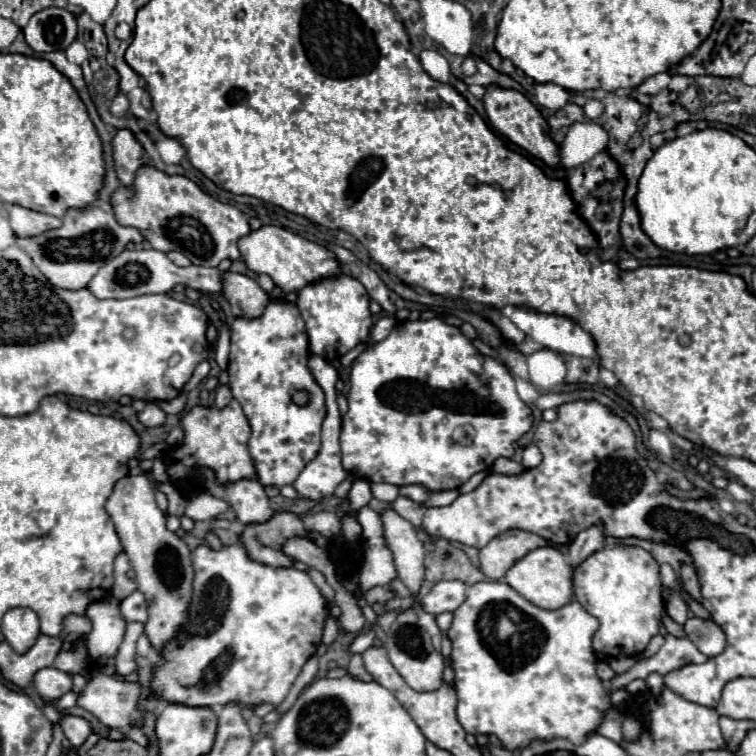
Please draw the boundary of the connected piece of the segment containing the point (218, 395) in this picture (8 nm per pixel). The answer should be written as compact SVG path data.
M219 386L219 388L215 390L215 406L217 406L217 408L227 406L231 400L233 400L233 396L231 396L229 386Z

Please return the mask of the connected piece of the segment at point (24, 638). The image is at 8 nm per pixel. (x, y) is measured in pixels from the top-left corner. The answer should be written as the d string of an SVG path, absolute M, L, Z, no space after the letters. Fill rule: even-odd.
M13 608L3 616L1 632L3 632L5 640L11 644L11 648L15 652L23 654L35 644L37 636L41 634L39 618L29 608Z

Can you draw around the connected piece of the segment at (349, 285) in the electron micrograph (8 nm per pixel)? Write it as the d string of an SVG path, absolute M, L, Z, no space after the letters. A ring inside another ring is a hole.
M337 276L335 280L321 280L297 292L297 308L305 320L309 348L325 360L337 360L355 344L369 340L373 316L369 312L369 294L363 284L351 276Z

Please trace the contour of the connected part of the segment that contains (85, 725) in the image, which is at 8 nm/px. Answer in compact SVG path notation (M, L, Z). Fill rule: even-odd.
M63 716L61 728L73 746L81 746L87 740L87 736L91 734L89 722L85 722L83 718L77 718L77 716Z

